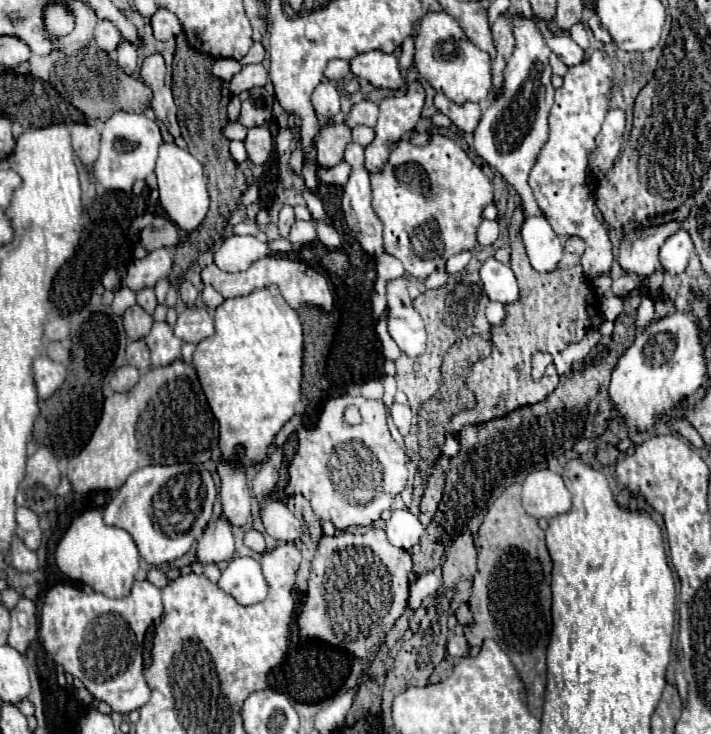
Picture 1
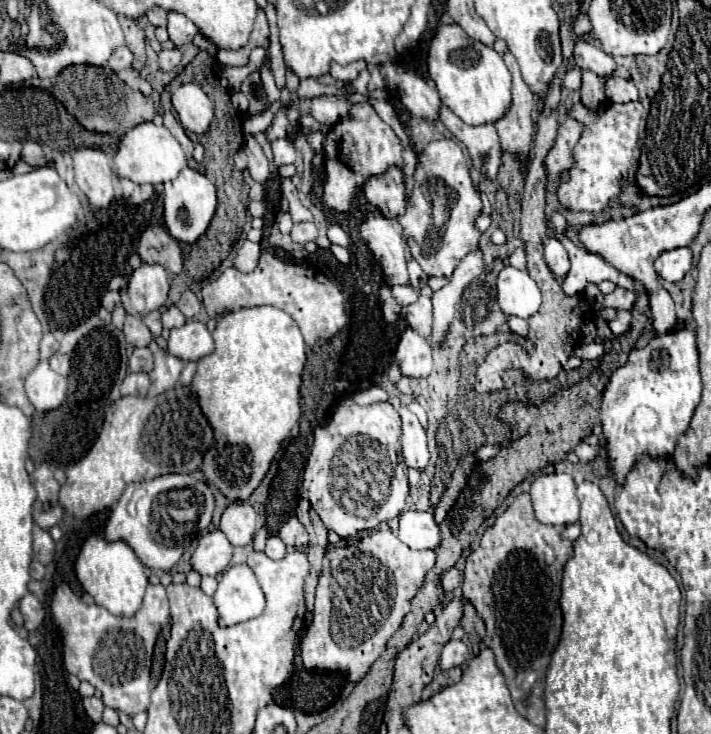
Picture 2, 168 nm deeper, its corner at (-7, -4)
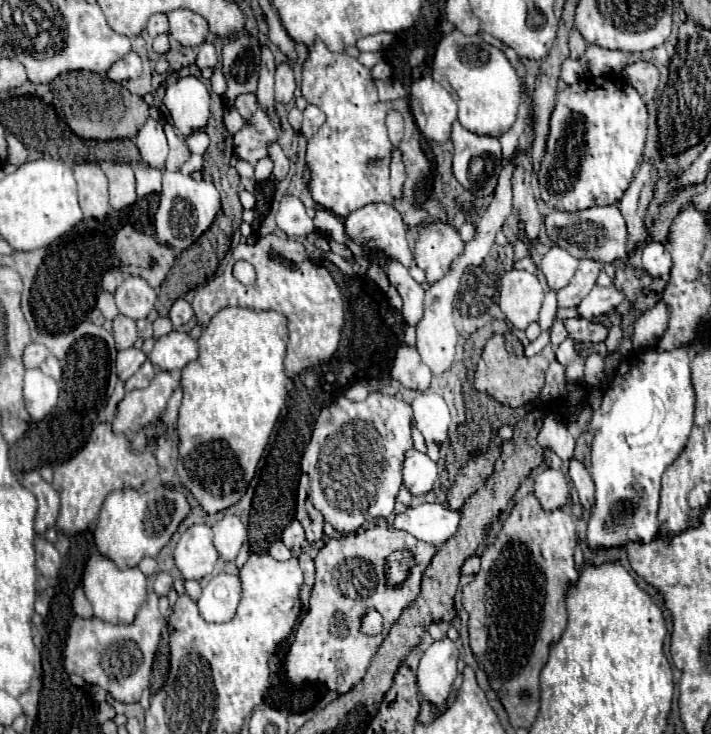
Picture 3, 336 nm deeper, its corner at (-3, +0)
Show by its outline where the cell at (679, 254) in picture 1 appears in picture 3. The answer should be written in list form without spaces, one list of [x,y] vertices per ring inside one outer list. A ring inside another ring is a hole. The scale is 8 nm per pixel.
[[[651,241],[641,249],[641,267],[649,277],[667,277],[671,271],[671,257],[661,243]]]

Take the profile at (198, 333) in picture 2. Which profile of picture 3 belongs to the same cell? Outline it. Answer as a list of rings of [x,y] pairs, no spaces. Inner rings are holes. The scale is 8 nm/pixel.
[[[171,331],[161,337],[153,351],[149,353],[149,361],[159,371],[181,371],[187,363],[197,359],[197,341],[189,337],[189,333]]]

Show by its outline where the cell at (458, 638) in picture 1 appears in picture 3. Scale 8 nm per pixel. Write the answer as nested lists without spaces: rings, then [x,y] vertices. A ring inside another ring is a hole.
[[[449,637],[435,641],[421,657],[417,677],[417,689],[421,697],[433,705],[443,705],[449,699],[453,681],[457,677],[459,645]]]

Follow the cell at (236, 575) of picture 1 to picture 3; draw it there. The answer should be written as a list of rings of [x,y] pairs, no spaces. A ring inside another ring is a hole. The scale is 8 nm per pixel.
[[[221,573],[213,577],[205,587],[197,601],[199,613],[205,621],[225,623],[237,611],[237,601],[241,599],[241,583],[239,577]]]

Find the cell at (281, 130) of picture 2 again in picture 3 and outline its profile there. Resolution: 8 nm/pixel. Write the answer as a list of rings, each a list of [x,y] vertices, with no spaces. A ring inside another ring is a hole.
[[[279,63],[275,69],[275,97],[279,103],[287,103],[293,99],[295,77],[289,63]]]

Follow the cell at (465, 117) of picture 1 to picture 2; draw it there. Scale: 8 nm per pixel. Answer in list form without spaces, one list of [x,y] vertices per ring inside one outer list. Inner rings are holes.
[[[441,105],[439,109],[439,119],[467,147],[473,159],[473,167],[479,169],[489,179],[495,179],[499,169],[501,145],[499,145],[499,137],[493,123],[483,123],[477,127],[467,125],[445,105]]]

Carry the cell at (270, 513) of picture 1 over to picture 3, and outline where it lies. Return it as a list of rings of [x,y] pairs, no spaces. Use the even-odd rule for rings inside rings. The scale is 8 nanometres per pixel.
[[[291,521],[291,523],[287,525],[287,529],[283,531],[283,535],[281,535],[281,541],[283,541],[285,547],[291,549],[293,553],[305,549],[305,547],[307,547],[307,541],[305,541],[305,531],[303,531],[301,523],[299,523],[299,521]]]

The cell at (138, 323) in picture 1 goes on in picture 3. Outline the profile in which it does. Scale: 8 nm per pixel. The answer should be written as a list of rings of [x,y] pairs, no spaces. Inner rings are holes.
[[[117,315],[113,319],[113,331],[111,333],[113,333],[117,349],[129,349],[137,341],[135,321],[129,319],[129,317],[125,317],[125,315]]]

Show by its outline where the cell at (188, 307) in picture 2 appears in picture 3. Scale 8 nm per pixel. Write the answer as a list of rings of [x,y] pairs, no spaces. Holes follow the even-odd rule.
[[[177,299],[177,301],[173,303],[173,307],[171,307],[169,319],[171,319],[171,323],[173,323],[175,327],[191,321],[191,319],[193,319],[193,309],[191,309],[191,305],[189,305],[185,299]]]

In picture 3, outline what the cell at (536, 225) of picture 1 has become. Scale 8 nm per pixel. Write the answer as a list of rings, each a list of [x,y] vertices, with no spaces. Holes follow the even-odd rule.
[[[553,245],[541,261],[541,271],[547,279],[549,289],[557,293],[565,285],[569,285],[569,281],[573,279],[575,271],[577,271],[577,265],[579,265],[579,261],[575,257],[571,257],[565,249]]]

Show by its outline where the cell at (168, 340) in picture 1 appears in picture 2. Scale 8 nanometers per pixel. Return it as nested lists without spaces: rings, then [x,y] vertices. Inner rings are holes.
[[[155,341],[149,345],[149,349],[153,351],[153,357],[155,357],[155,367],[149,373],[151,377],[149,395],[157,395],[157,393],[163,393],[165,389],[171,389],[179,381],[185,361],[171,355],[167,349],[161,349]]]

